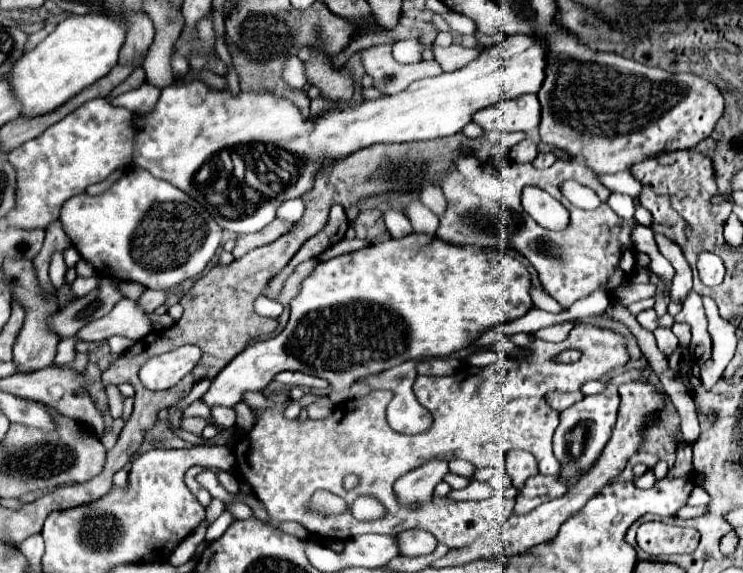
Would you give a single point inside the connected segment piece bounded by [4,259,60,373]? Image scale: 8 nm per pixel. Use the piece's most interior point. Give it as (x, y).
(35, 348)

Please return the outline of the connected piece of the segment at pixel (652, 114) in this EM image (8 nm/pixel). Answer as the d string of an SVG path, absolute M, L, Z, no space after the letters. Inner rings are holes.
M564 37L564 41L556 41L556 49L552 49L552 57L548 57L548 73L544 79L544 85L538 93L538 99L542 103L542 123L540 123L540 141L554 145L558 149L562 149L564 153L572 155L572 157L580 157L584 159L584 163L594 171L594 173L618 173L618 171L626 171L630 169L634 163L640 163L648 157L656 157L656 153L664 153L664 151L678 151L678 149L694 149L702 139L706 139L712 129L716 127L718 119L722 117L724 111L724 97L720 95L720 91L710 83L704 81L696 75L688 75L688 73L666 73L662 69L656 67L646 67L638 61L632 59L624 59L616 53L606 53L606 51L592 51L592 49L584 49L584 45L576 45L576 41L568 41L568 37Z

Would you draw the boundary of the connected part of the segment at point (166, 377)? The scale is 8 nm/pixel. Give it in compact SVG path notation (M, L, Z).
M182 345L174 351L152 357L140 369L140 381L148 389L154 389L154 391L170 389L184 375L188 375L196 367L198 361L200 361L200 347L198 345Z

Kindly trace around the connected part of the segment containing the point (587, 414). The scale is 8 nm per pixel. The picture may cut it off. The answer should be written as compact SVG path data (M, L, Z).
M632 369L622 375L616 375L608 381L608 387L604 393L586 395L582 401L578 401L572 407L562 411L560 425L554 433L554 453L562 463L562 473L560 473L562 479L566 479L568 483L576 481L580 477L580 473L590 469L592 461L596 461L596 457L600 457L600 449L604 449L604 445L608 443L612 425L616 423L616 409L620 405L620 397L616 397L616 389L618 389L618 385L631 382L640 374L641 370Z

